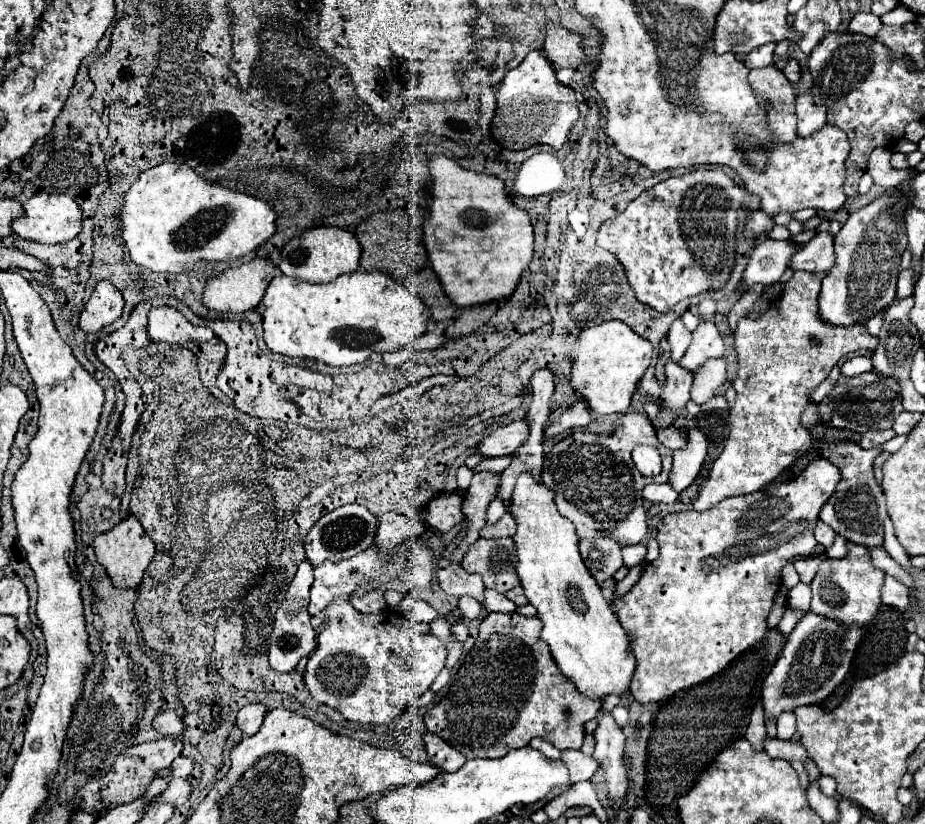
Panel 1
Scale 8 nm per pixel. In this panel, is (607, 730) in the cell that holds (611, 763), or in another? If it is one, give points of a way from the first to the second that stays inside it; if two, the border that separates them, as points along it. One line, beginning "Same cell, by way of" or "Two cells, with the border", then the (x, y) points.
Same cell, by way of (615, 749)

